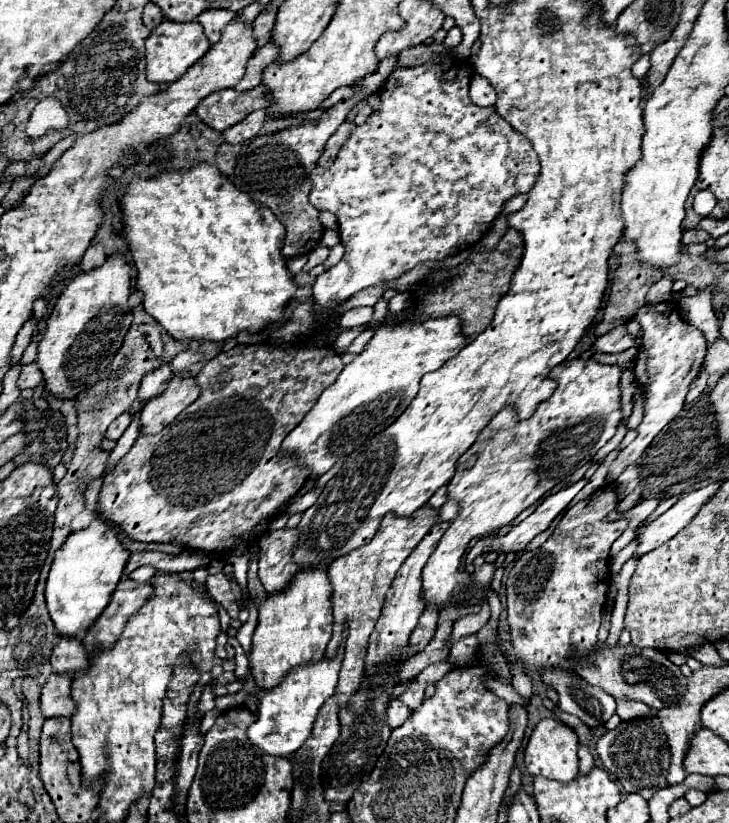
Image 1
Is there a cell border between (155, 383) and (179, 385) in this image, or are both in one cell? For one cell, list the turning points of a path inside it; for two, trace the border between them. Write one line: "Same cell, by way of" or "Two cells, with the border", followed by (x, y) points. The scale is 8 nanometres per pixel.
Two cells, with the border (140, 406), (146, 405), (150, 400), (157, 398), (157, 395), (162, 394), (173, 376)

